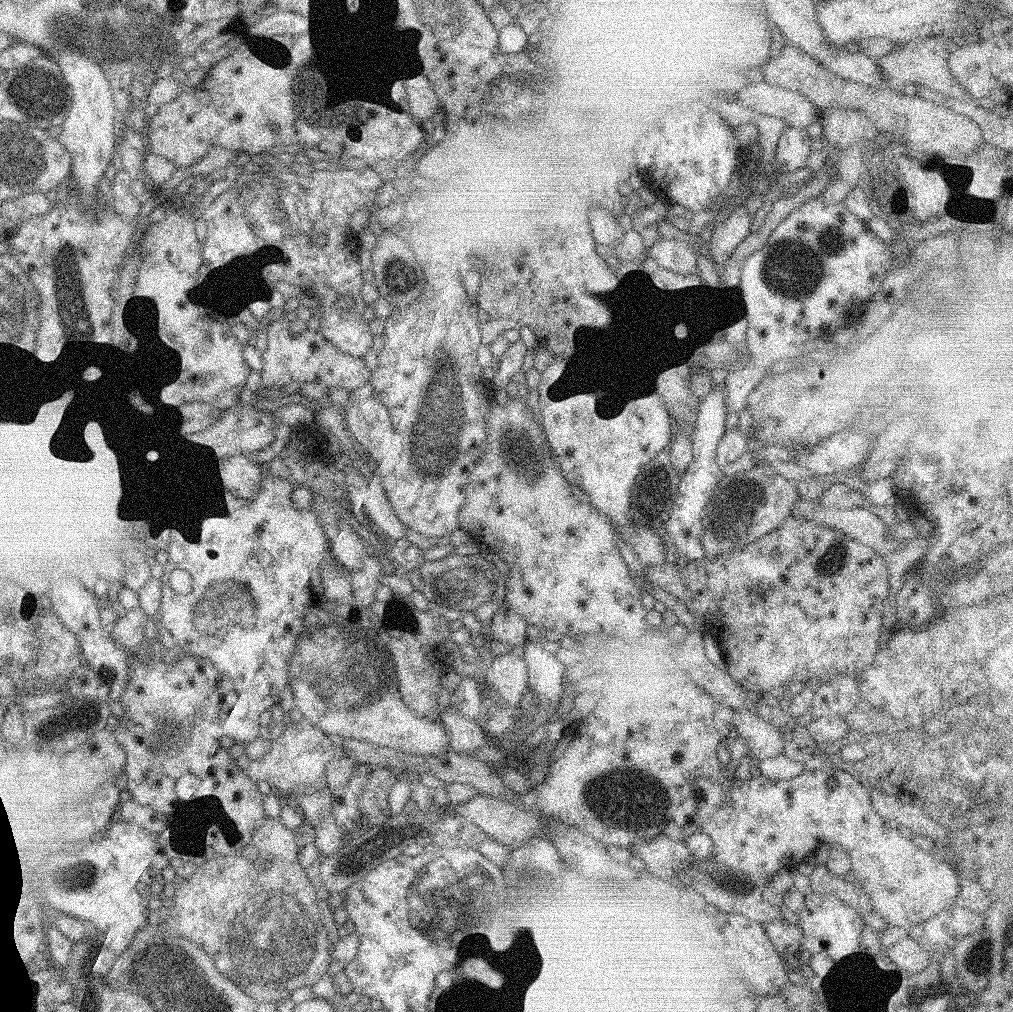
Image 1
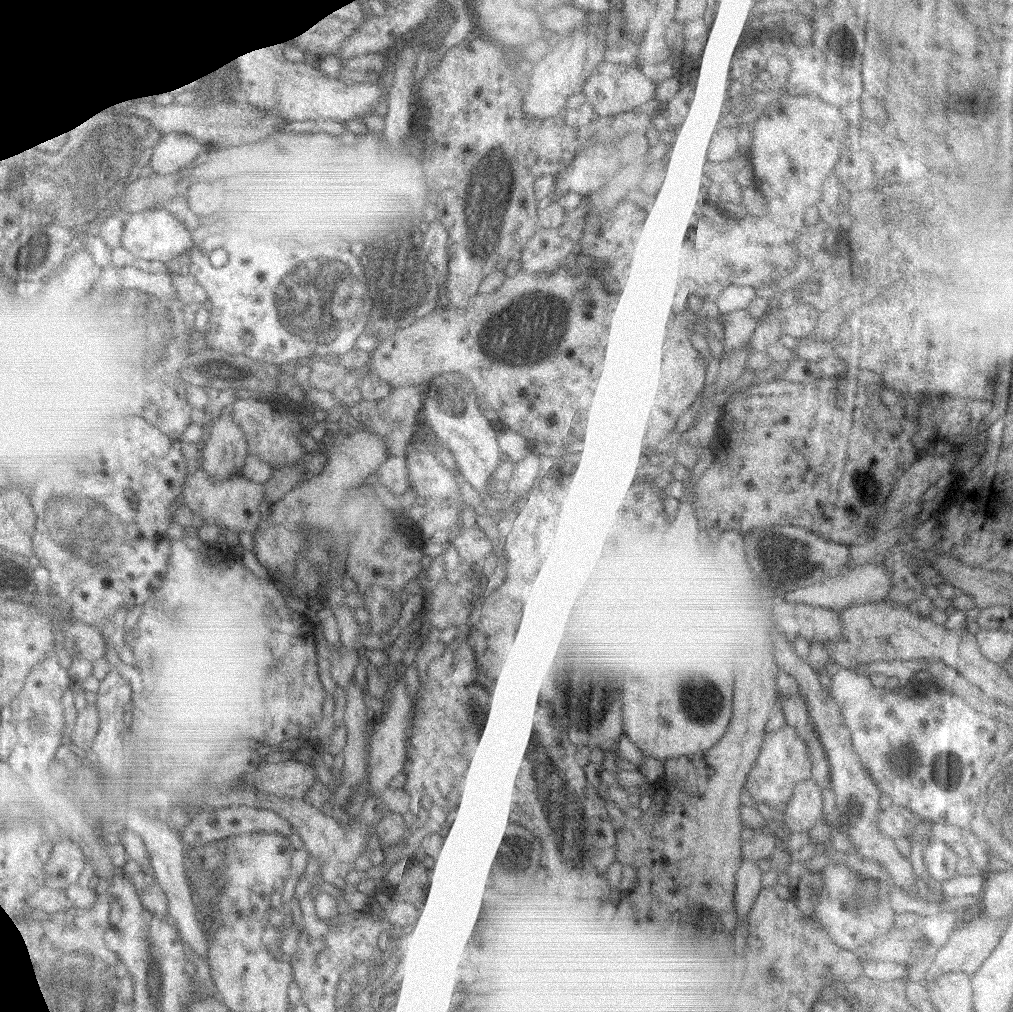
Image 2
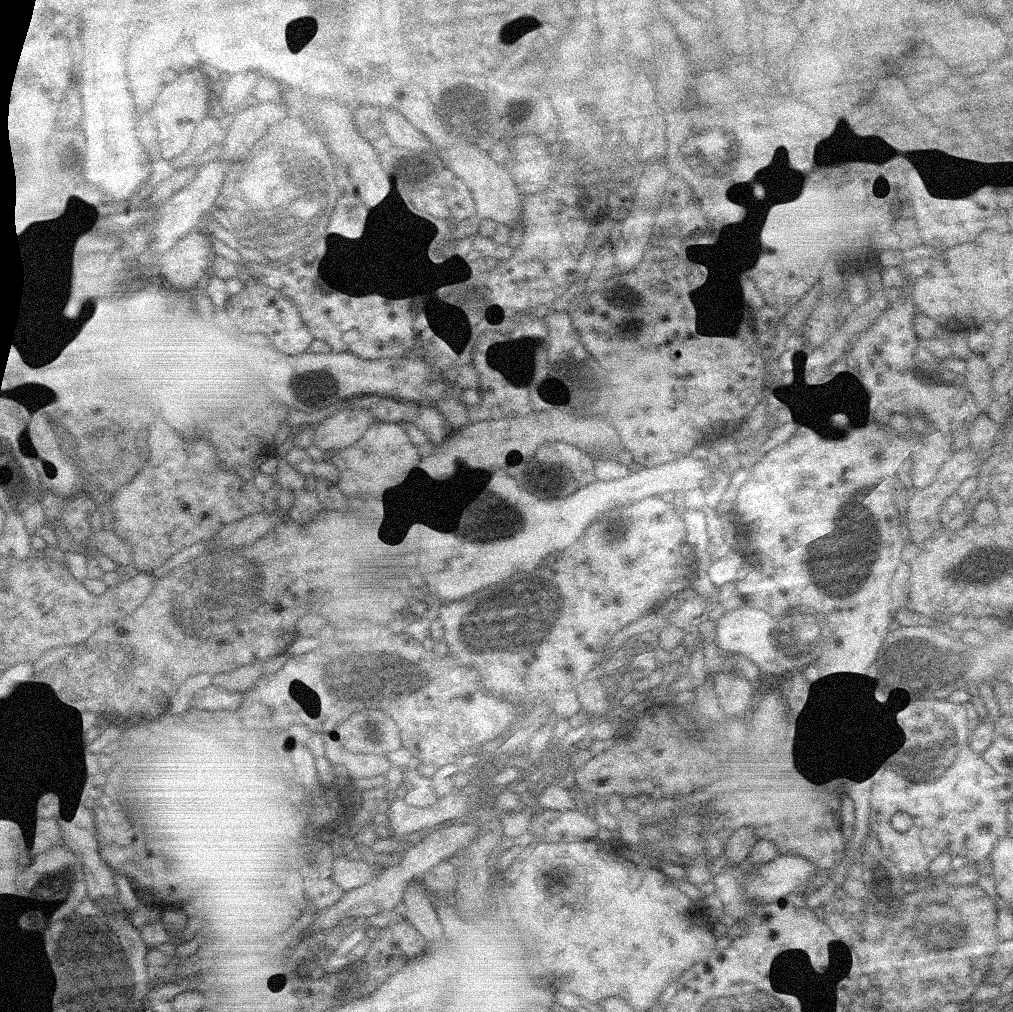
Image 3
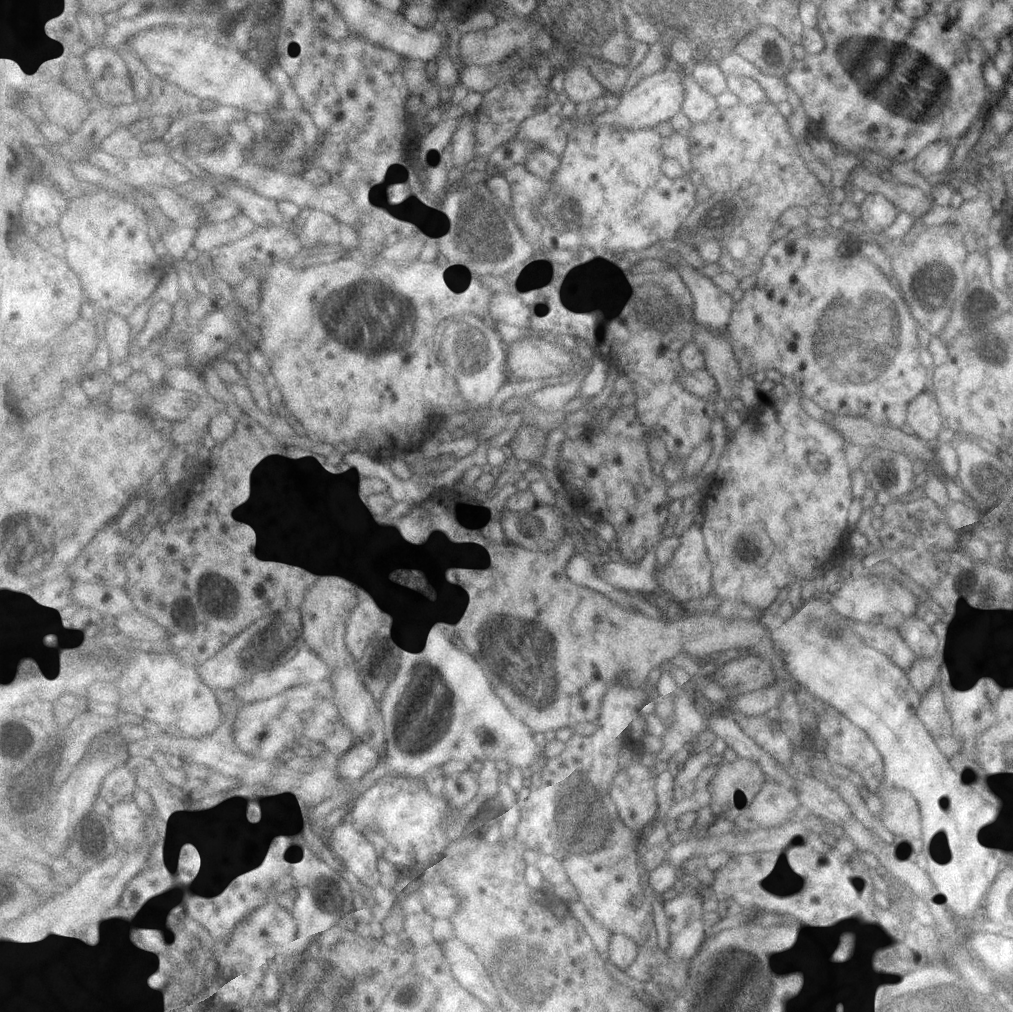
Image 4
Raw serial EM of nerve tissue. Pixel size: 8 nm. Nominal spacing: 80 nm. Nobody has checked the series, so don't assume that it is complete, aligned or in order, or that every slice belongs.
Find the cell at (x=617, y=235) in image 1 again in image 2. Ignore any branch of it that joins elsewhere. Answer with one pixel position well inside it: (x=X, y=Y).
(x=745, y=883)

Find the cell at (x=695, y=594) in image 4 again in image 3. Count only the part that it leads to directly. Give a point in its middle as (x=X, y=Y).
(x=555, y=828)

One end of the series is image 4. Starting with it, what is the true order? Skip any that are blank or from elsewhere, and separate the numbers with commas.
4, 3, 2, 1

